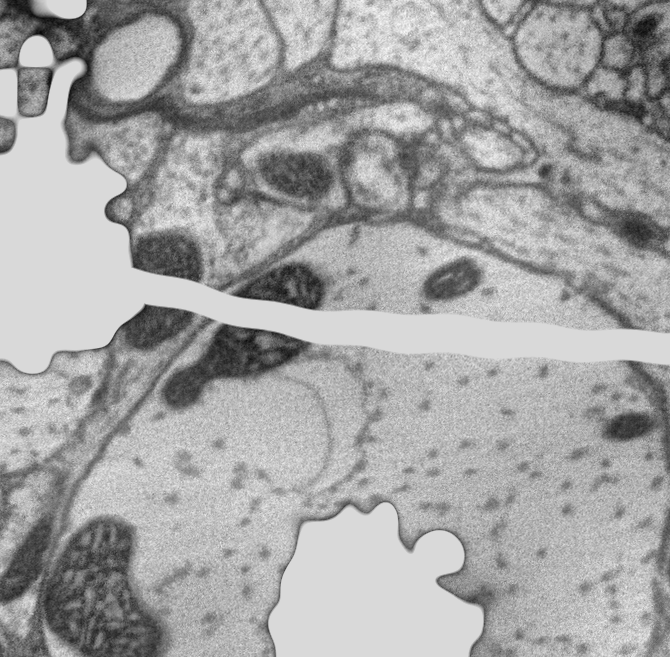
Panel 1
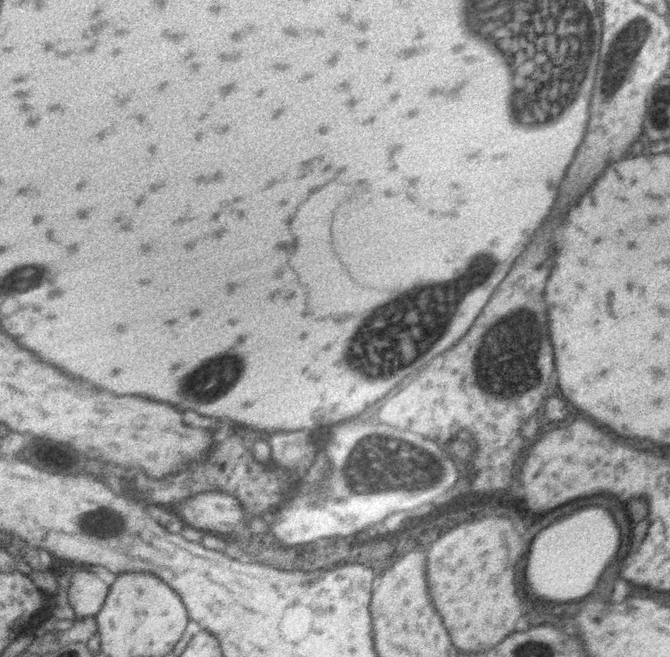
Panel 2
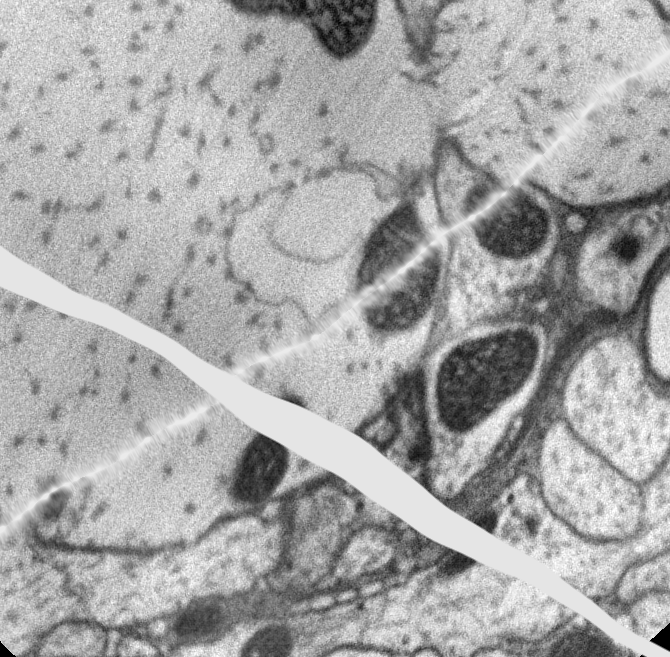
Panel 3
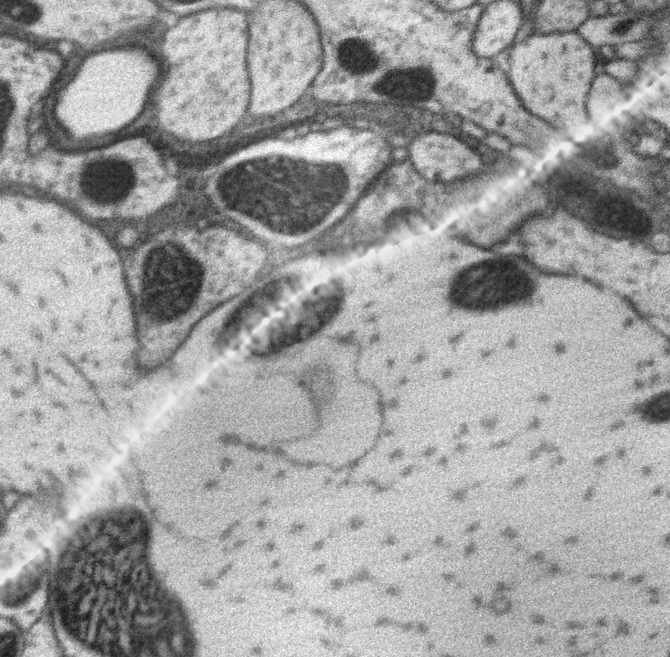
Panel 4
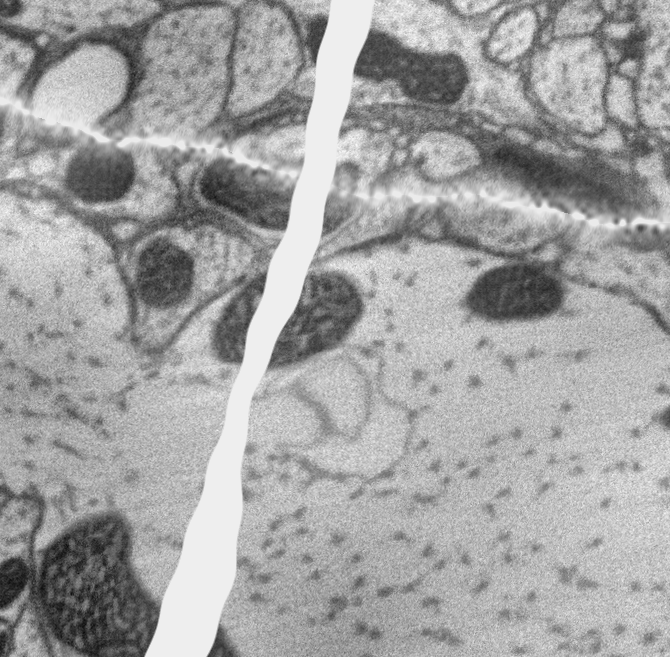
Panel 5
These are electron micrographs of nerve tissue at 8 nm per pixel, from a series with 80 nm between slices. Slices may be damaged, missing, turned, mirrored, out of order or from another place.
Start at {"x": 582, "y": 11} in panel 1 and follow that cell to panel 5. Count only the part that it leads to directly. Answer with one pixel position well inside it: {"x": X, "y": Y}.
{"x": 568, "y": 78}

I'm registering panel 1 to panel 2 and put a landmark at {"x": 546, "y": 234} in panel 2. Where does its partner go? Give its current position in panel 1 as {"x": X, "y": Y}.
{"x": 113, "y": 415}

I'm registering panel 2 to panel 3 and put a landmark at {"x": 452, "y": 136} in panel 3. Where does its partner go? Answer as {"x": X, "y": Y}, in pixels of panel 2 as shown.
{"x": 541, "y": 257}

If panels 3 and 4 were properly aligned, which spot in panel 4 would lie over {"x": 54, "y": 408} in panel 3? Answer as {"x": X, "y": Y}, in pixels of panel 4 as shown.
{"x": 584, "y": 465}

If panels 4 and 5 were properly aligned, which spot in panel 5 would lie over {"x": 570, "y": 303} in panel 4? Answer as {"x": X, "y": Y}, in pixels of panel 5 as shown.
{"x": 591, "y": 313}

